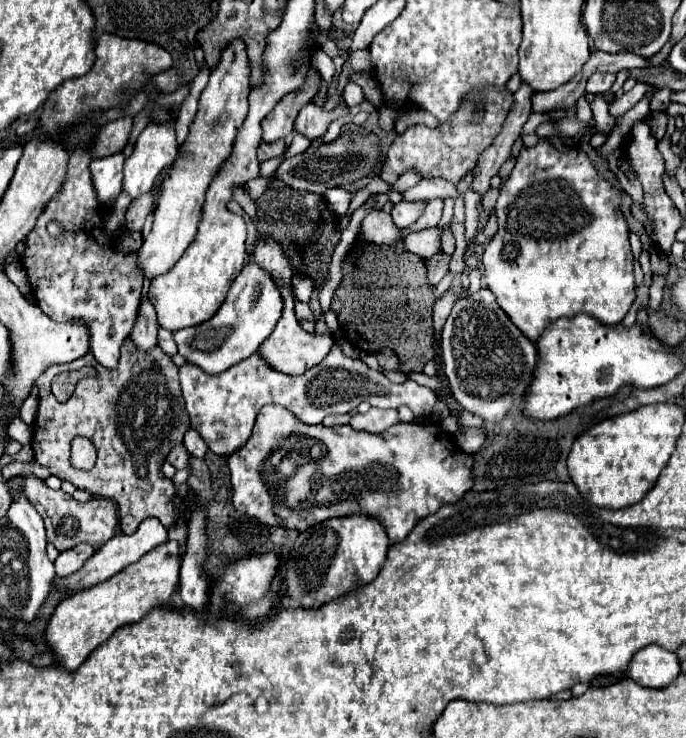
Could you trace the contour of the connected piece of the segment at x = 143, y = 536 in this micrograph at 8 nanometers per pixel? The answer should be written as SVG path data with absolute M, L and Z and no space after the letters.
M145 519L133 535L119 533L113 539L109 539L109 543L105 543L99 551L95 551L95 555L89 557L87 563L79 571L75 571L73 575L69 575L69 577L55 577L53 579L53 587L73 587L73 591L89 589L89 587L93 587L97 583L103 583L109 577L113 577L115 573L123 571L127 565L137 563L145 553L153 551L155 547L159 547L165 541L167 541L167 529L157 519Z

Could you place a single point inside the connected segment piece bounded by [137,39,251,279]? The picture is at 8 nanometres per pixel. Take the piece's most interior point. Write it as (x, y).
(223, 104)

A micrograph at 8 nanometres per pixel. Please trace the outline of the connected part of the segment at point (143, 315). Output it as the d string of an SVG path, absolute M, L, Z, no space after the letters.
M141 295L141 311L137 313L137 323L131 331L131 339L135 345L143 351L149 351L157 343L157 319L155 319L155 307L147 299L147 295Z

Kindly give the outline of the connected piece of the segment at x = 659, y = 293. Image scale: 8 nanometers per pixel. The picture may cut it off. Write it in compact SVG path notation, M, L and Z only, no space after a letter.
M653 279L653 285L651 285L651 307L657 307L663 299L663 287L665 287L665 281L667 279Z

